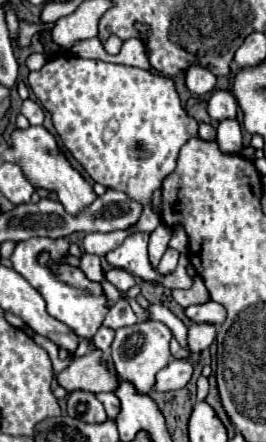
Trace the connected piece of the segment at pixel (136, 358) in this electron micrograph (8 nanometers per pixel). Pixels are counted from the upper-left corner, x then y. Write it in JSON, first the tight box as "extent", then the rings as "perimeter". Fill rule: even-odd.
{"extent":[111,321,171,395],"perimeter":[[[145,321],[145,323],[117,329],[117,339],[111,345],[111,359],[115,363],[119,377],[123,381],[133,383],[133,387],[139,395],[149,395],[153,391],[157,371],[161,371],[163,367],[169,365],[169,361],[171,361],[169,341],[171,341],[171,331],[167,325],[163,325],[159,321]]]}

